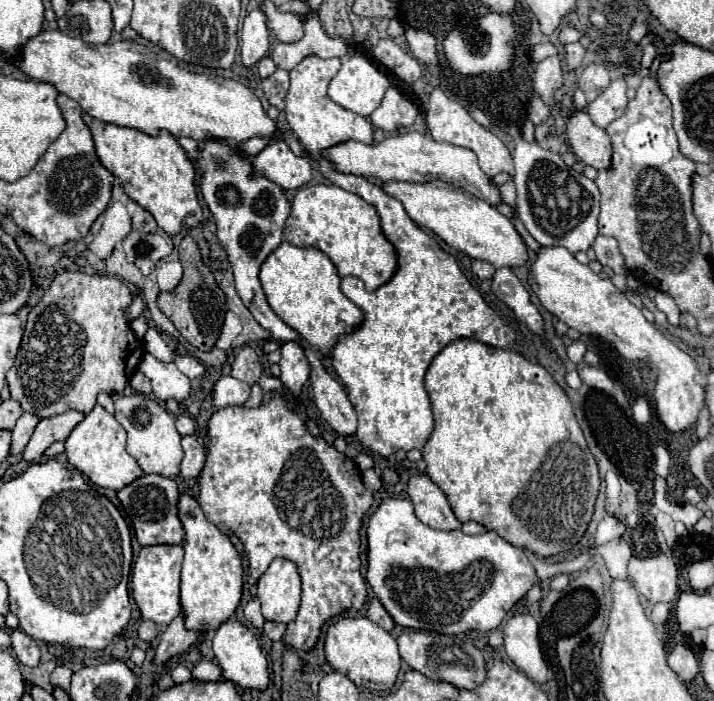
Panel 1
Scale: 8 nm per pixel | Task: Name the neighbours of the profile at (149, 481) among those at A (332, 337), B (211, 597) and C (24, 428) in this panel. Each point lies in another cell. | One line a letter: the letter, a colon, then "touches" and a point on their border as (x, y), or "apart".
A: apart
B: touches (180, 521)
C: apart

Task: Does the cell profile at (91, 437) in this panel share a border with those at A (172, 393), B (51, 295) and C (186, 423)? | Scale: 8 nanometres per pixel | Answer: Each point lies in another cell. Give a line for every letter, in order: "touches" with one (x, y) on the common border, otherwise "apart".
A: apart
B: touches (91, 409)
C: apart

